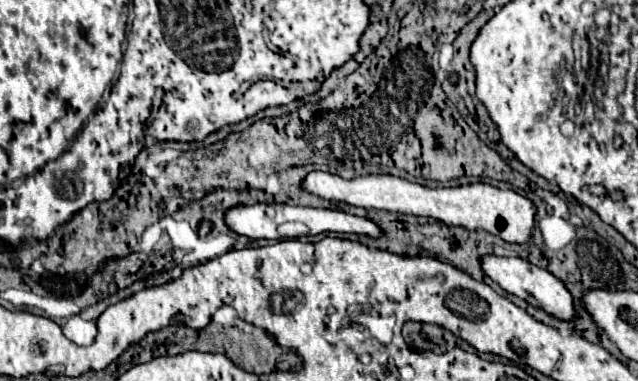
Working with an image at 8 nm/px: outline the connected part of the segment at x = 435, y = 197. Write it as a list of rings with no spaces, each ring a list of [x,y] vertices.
[[[312,171],[304,179],[302,187],[328,201],[344,201],[348,205],[356,205],[364,209],[400,211],[404,215],[424,215],[424,217],[442,221],[446,225],[464,227],[470,231],[484,229],[508,243],[518,243],[518,245],[530,241],[532,231],[536,227],[536,215],[538,215],[536,205],[528,197],[522,197],[512,189],[498,189],[486,183],[428,189],[428,187],[422,187],[422,185],[416,185],[392,175],[364,175],[364,177],[346,181],[338,175]]]

